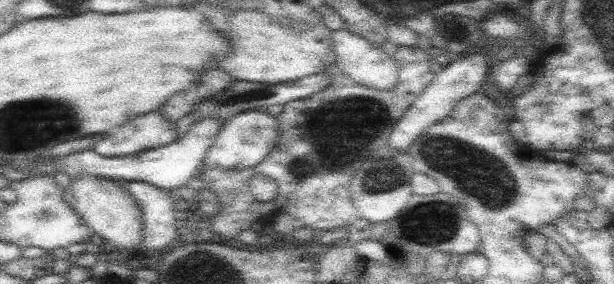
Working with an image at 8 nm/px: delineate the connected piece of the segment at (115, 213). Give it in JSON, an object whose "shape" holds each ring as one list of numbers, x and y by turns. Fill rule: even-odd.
{"shape":[[82,174,74,179,72,191,77,201,75,210,80,214,80,217,89,228,92,228,102,239,105,238,107,240,109,251,112,251,113,254,121,251,132,252,141,246,143,240,144,212,128,187,119,185,117,180,107,180,106,178,98,178,98,176]]}

